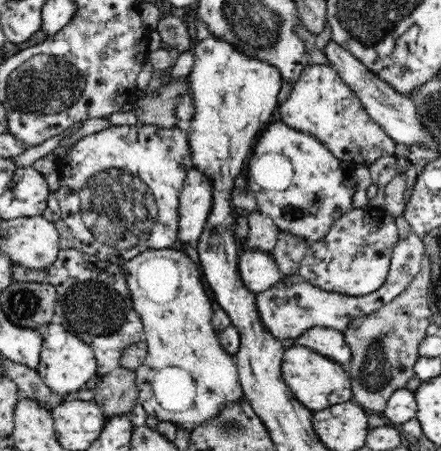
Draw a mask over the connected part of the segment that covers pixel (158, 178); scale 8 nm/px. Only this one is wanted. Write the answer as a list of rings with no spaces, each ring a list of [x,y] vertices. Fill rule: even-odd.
[[[136,123],[135,125],[109,125],[107,128],[82,137],[73,146],[67,148],[66,154],[56,160],[56,171],[59,175],[59,189],[55,191],[55,197],[60,205],[62,220],[71,229],[73,235],[74,249],[89,256],[97,257],[106,263],[122,265],[129,259],[135,257],[136,253],[143,253],[147,250],[169,249],[175,242],[178,242],[179,223],[179,200],[183,189],[185,178],[192,170],[191,153],[189,150],[189,139],[187,131],[178,127],[163,128],[155,125]]]

